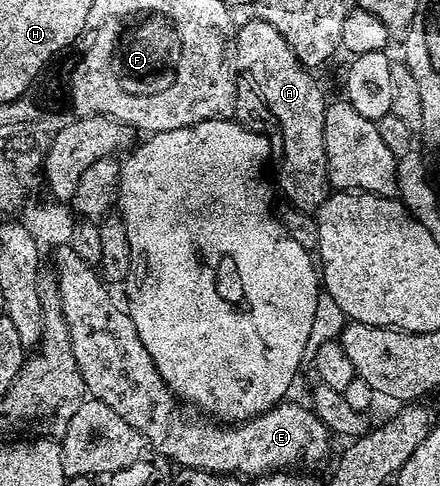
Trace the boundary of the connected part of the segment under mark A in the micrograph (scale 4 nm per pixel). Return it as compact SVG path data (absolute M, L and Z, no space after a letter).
M253 17L251 21L235 31L236 66L243 85L256 90L272 117L268 122L273 130L270 154L281 167L276 182L290 205L300 210L319 211L330 193L324 143L326 97L312 79L313 71L294 56L290 44L261 18Z

